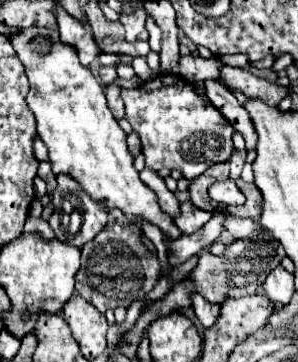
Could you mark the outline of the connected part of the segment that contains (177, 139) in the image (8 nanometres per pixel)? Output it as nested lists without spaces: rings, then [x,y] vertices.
[[[161,76],[161,78],[155,78],[155,80],[149,80],[149,82],[141,84],[139,88],[133,88],[133,90],[123,88],[121,98],[125,102],[127,122],[141,136],[145,164],[149,168],[153,168],[153,170],[161,170],[161,168],[179,170],[183,174],[183,178],[193,180],[201,172],[205,172],[209,166],[229,160],[231,150],[233,150],[233,142],[231,142],[233,126],[227,124],[227,120],[211,104],[205,104],[203,98],[183,78],[179,78],[179,76]]]

